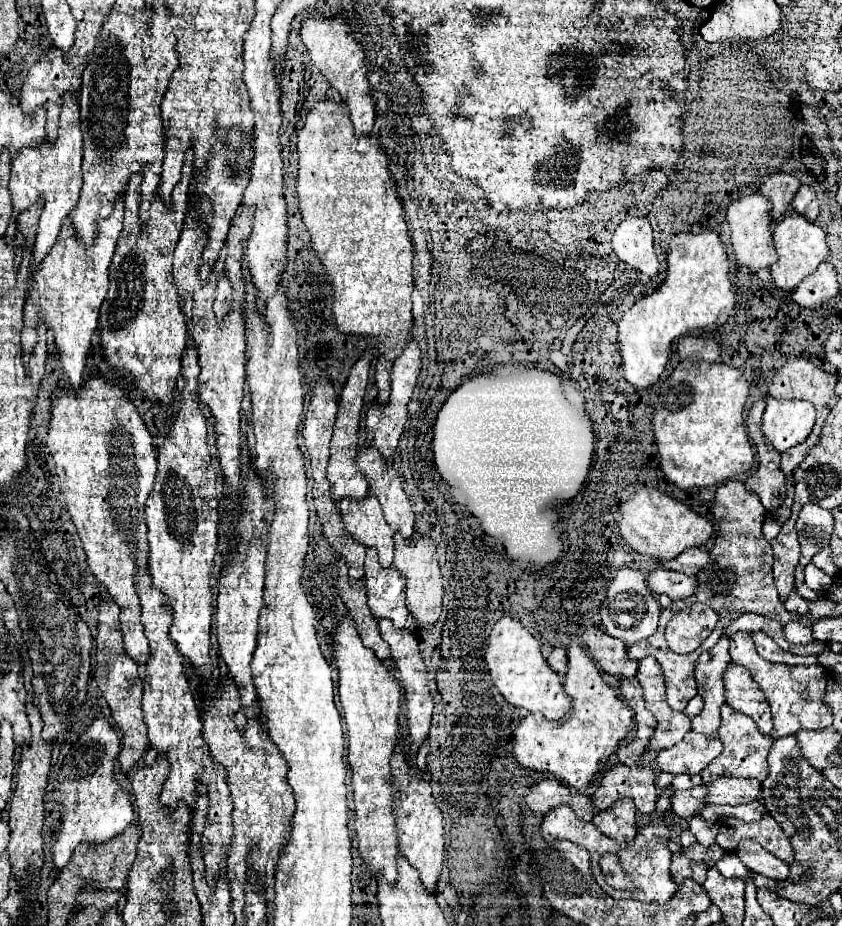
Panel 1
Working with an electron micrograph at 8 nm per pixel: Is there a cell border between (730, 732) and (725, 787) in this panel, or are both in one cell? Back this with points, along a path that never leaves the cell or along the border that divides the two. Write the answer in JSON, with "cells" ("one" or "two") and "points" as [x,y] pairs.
{"cells":"two","points":[[704,786],[705,783],[708,783],[709,781],[714,781],[715,779],[724,776],[753,778],[758,779],[760,782],[762,782]]}

